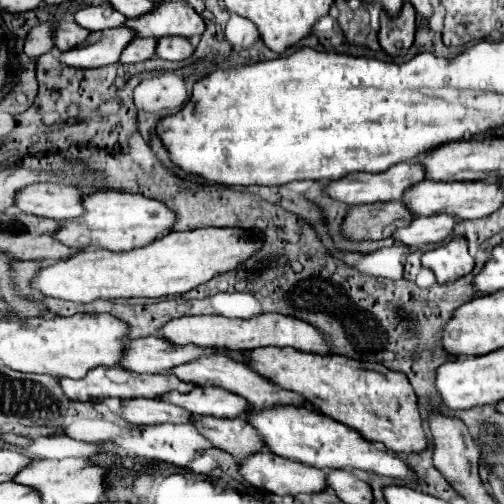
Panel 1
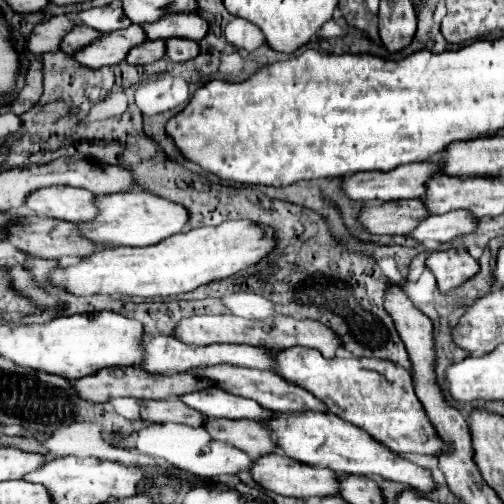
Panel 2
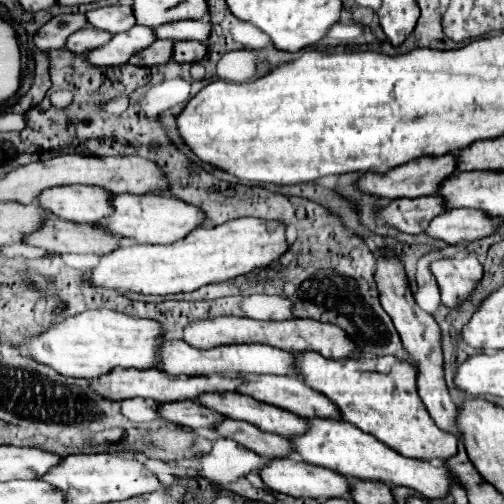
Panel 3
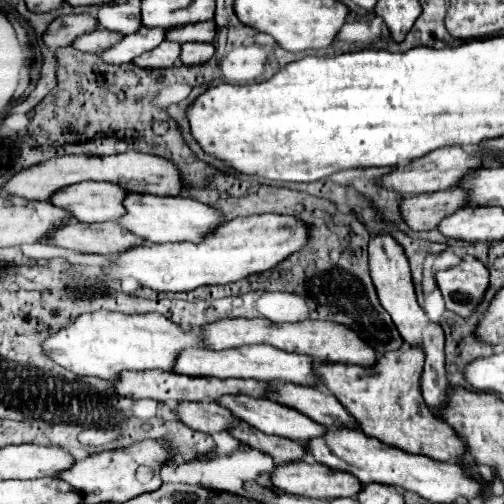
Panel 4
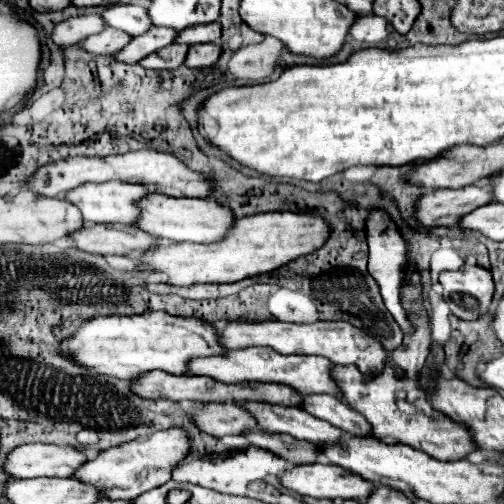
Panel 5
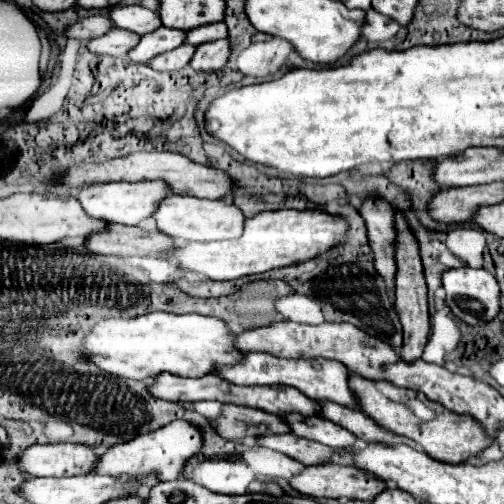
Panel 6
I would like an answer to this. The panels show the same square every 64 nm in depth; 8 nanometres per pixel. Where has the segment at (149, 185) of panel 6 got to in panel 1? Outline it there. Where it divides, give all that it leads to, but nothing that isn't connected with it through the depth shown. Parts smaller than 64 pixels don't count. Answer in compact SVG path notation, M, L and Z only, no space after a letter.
M42 182L22 188L14 196L14 206L20 208L24 214L34 214L62 222L84 214L80 196L82 192L76 186Z

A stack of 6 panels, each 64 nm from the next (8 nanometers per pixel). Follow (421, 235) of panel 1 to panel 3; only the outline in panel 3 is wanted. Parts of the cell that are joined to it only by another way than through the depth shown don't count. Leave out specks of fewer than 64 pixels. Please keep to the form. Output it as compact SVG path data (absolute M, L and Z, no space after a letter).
M454 208L438 214L428 224L424 234L446 244L470 244L488 236L496 228L496 224L500 224L500 218L494 220L490 216L484 216L484 212L480 210Z

